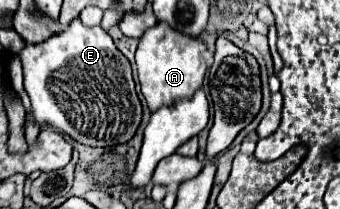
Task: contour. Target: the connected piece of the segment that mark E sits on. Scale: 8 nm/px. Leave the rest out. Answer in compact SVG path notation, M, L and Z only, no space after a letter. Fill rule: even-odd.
M77 17L61 33L53 33L43 43L27 45L19 55L31 101L27 115L39 127L53 127L91 147L115 147L135 135L143 111L135 93L131 63L119 53L105 29L87 27Z

